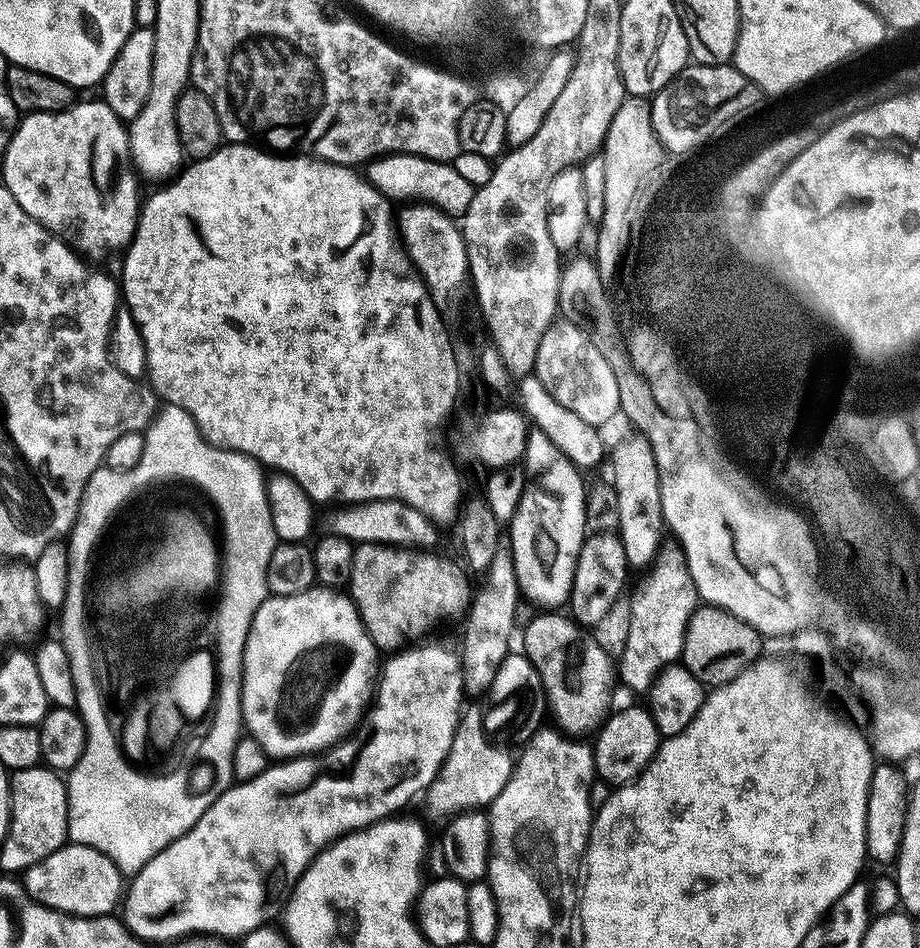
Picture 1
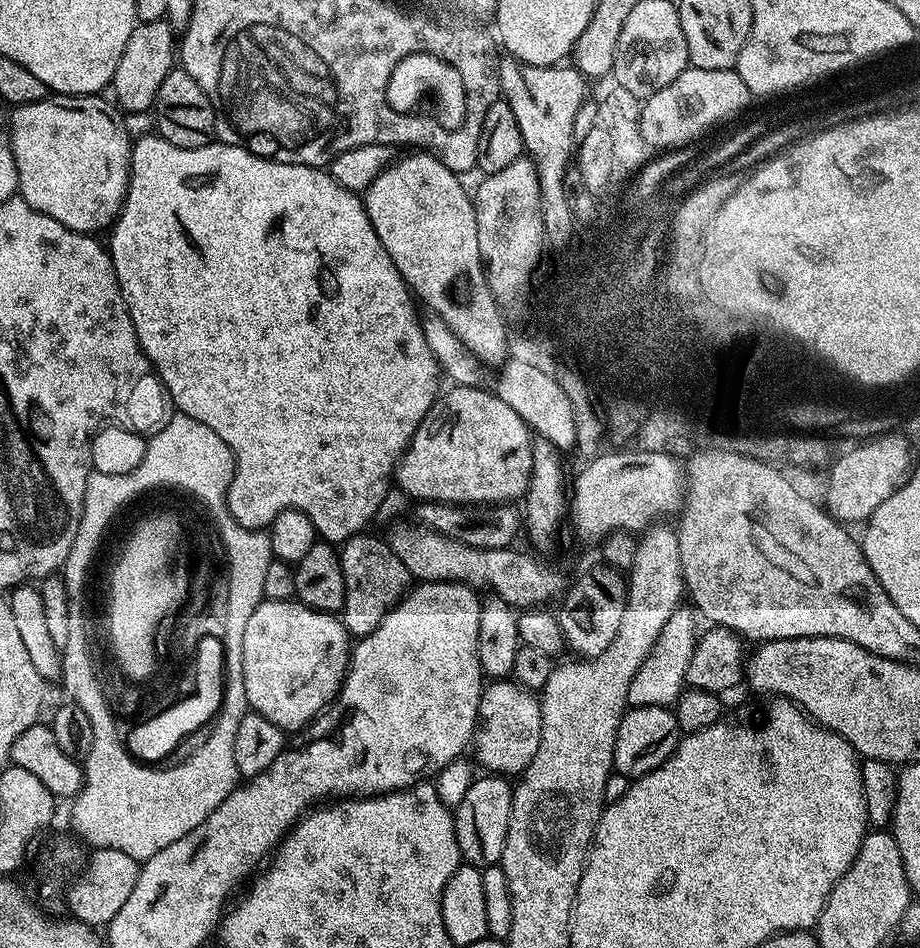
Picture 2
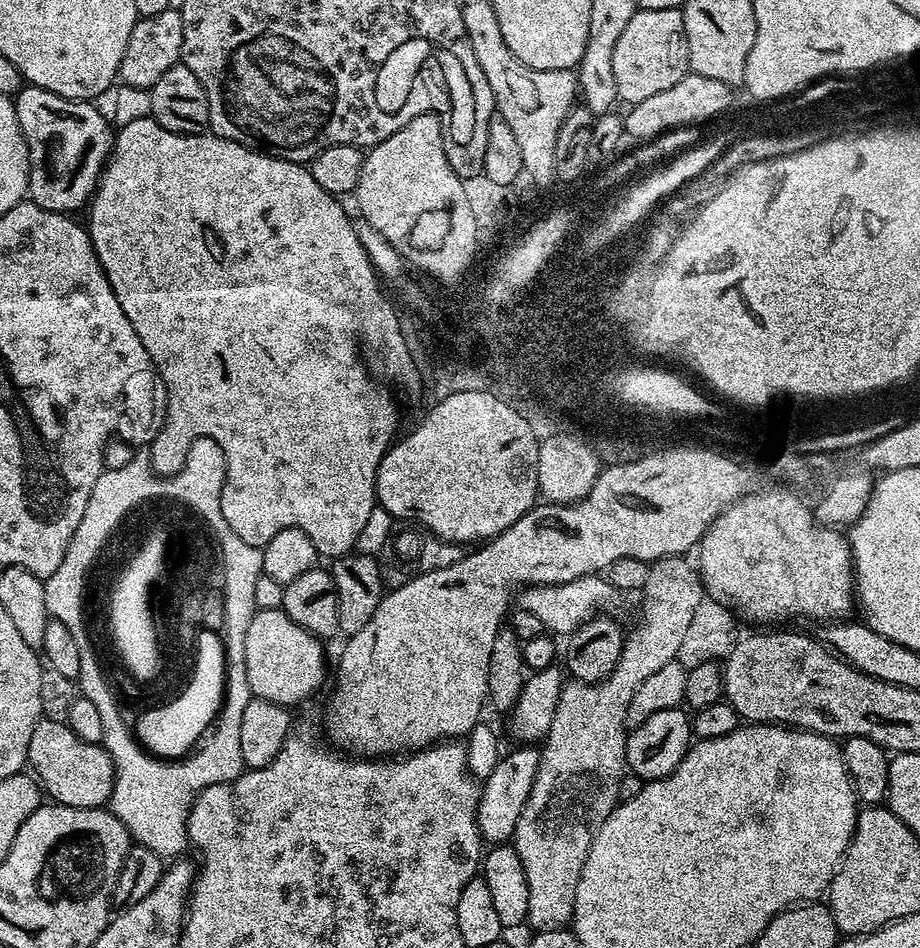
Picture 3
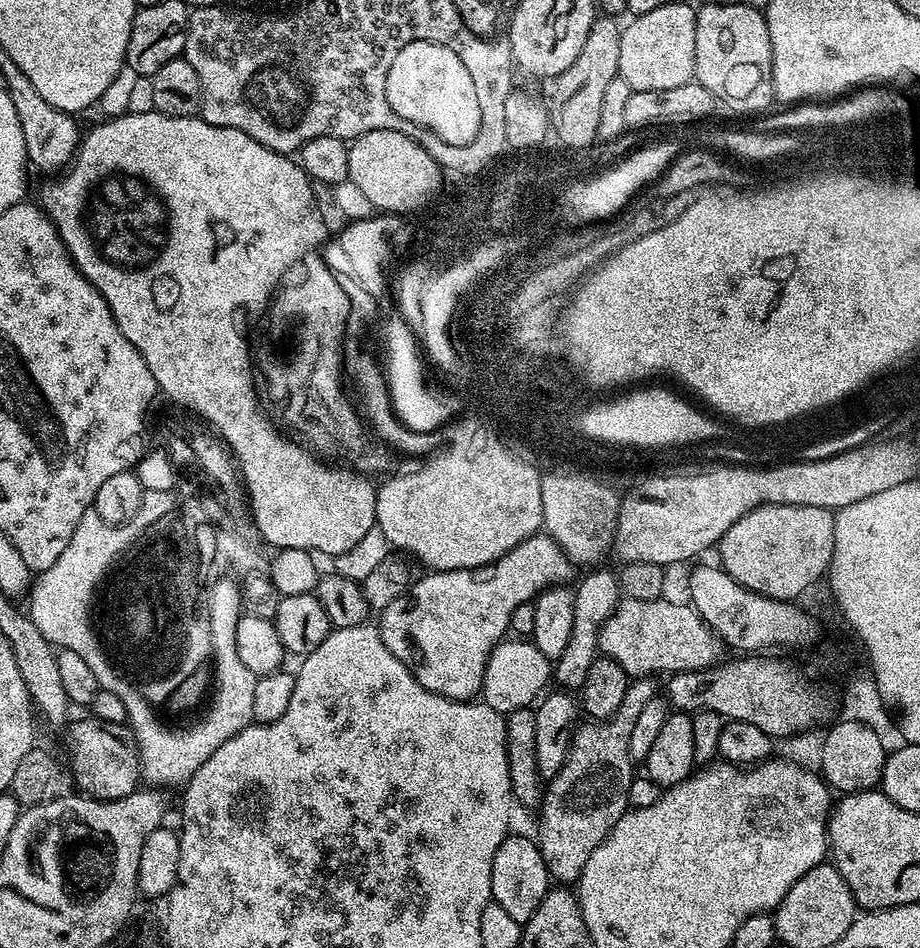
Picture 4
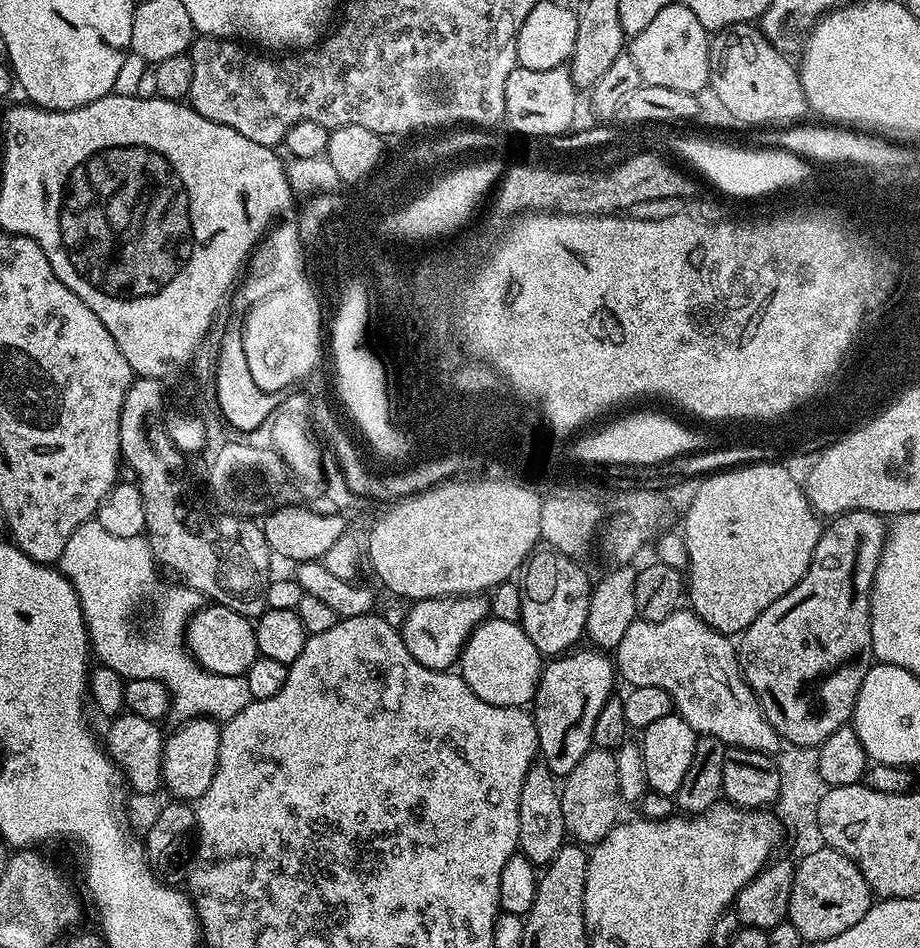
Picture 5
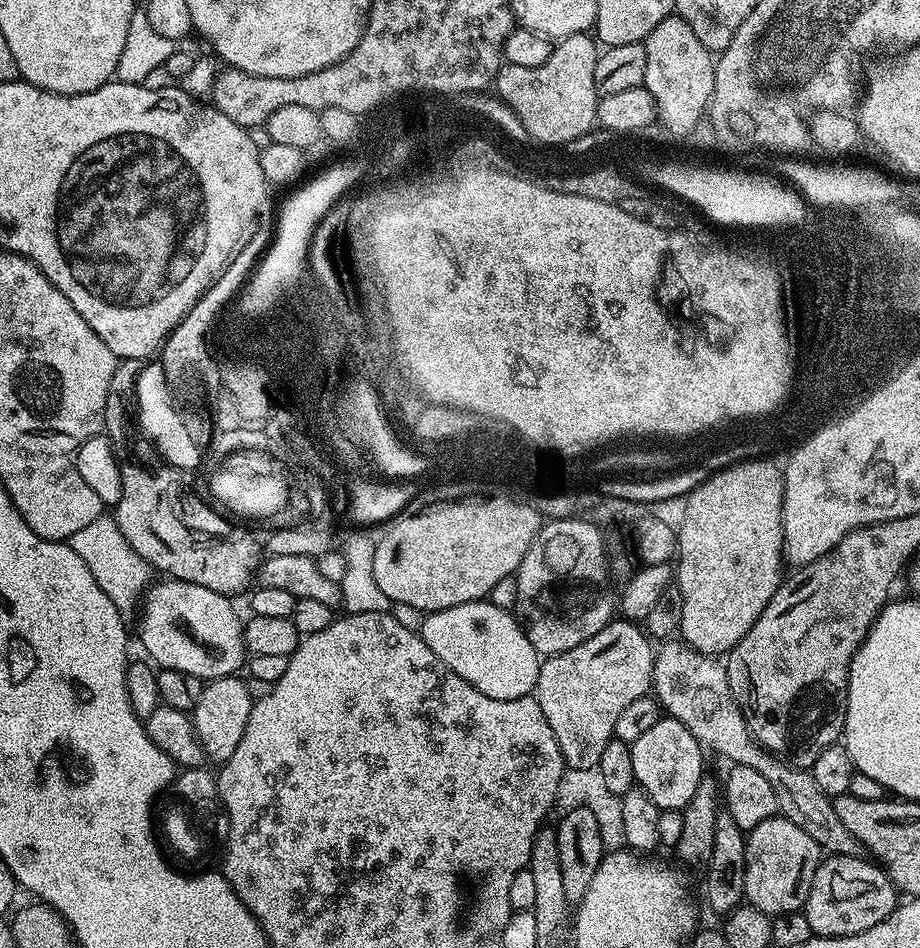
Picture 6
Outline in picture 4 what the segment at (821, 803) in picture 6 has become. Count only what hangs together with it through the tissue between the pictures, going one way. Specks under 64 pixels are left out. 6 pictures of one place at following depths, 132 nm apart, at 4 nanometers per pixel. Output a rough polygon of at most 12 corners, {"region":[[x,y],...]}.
{"region":[[621,599],[600,652],[630,678],[721,659],[691,603]]}

